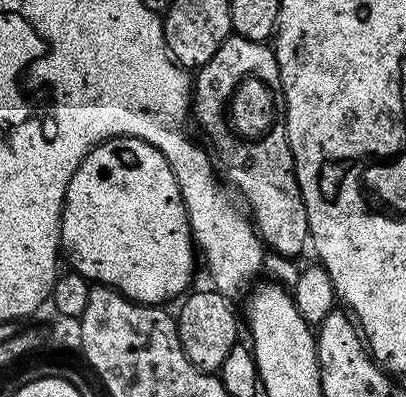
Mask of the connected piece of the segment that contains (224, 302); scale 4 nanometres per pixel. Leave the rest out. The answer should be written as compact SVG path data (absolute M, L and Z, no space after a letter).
M191 290L182 297L179 312L175 316L175 329L181 342L181 350L185 350L185 358L193 362L203 372L218 373L221 362L225 362L225 354L233 350L240 339L241 320L235 317L235 308L230 299L222 292L208 290L195 292Z

